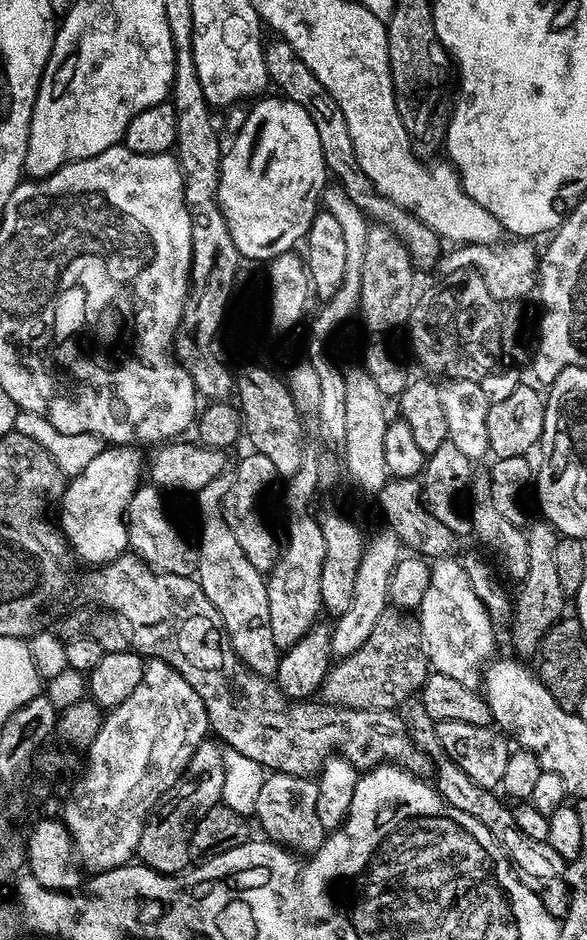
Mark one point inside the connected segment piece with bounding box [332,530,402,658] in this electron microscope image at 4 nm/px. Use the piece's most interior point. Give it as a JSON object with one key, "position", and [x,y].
{"position":[371,589]}

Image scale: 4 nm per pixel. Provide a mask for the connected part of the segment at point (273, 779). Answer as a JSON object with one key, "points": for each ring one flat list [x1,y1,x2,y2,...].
{"points":[[276,770,265,777,254,816,258,818,267,839,295,851,306,849,308,852,320,847,324,840,324,829,317,816,317,786,318,782,311,777,286,770]]}

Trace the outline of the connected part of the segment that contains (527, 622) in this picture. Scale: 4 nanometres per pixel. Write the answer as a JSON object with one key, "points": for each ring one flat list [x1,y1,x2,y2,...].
{"points":[[539,522,526,528,530,553,530,570,526,570,526,578,519,585,520,593,514,596,514,607,511,612,510,627,512,626,512,648,517,657,535,657,540,650,542,638,550,626,554,626,566,612,564,603,566,597,562,585,558,583,558,569,554,559,554,550,558,550,561,537,555,528,547,522]]}

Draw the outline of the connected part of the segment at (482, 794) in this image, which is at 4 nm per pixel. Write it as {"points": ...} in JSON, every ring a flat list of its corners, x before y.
{"points":[[418,698,404,701,403,712,405,724,403,727,412,737,413,744,428,757,429,761,434,762,436,791,450,806,470,814,470,818,478,818,478,822,482,822,482,826,486,826,486,830,490,830,490,834,500,843,500,851,512,861,512,867,516,869,516,874,526,886,526,890,538,894,538,902,542,902,542,906,546,906,546,910,551,916,563,918,568,913,570,895,566,879,566,861,559,856,557,850,548,844,547,840,535,840,519,832,516,829,516,819,512,808,493,789,478,786,478,782,474,782,474,778,470,778,470,774,463,772,455,762,448,758,442,742,438,742,436,721,430,718,430,714,426,714,426,706,422,706,422,702]]}

